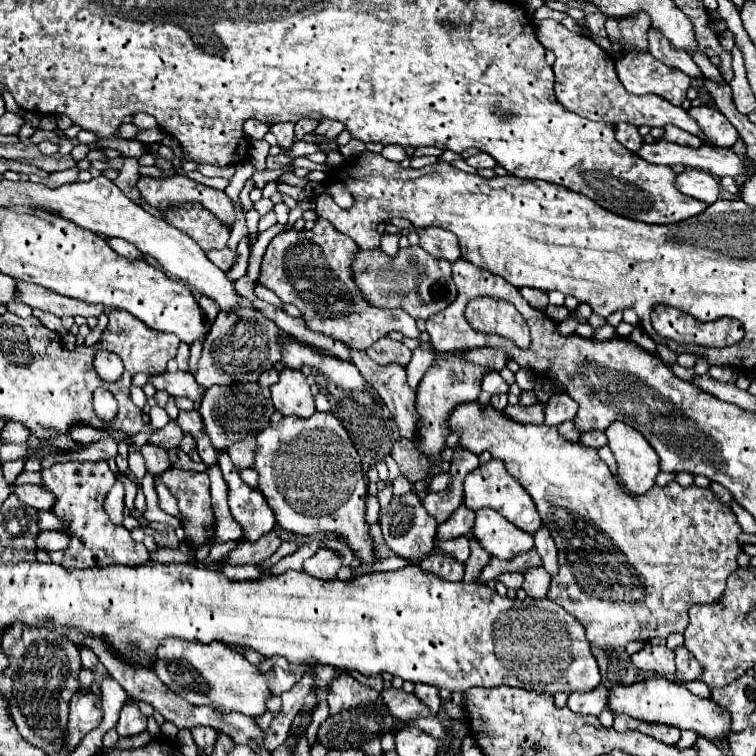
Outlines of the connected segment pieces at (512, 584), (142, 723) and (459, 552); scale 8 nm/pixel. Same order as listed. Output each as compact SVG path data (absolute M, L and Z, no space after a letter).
M514 572L514 574L502 574L498 580L500 580L506 588L518 590L518 588L522 586L522 582L524 582L524 574L520 574L520 572Z
M132 698L122 706L116 730L120 736L134 736L146 730L146 716L140 712L138 704Z
M460 536L454 540L446 540L442 542L438 548L442 548L444 552L448 552L454 560L458 562L466 562L470 556L470 548L468 548L468 536Z

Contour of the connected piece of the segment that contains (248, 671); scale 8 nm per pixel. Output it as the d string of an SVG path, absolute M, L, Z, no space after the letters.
M178 638L164 640L158 648L158 660L154 670L168 688L178 696L184 696L194 706L210 706L218 712L242 712L248 718L258 718L266 712L266 702L272 698L268 680L272 670L260 672L246 660L244 654L226 646L224 642L184 642Z

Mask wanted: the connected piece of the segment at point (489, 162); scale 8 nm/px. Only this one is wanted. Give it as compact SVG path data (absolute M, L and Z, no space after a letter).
M484 152L468 158L466 162L468 162L470 166L474 166L476 170L480 170L480 168L494 168L494 166L496 166L496 160L494 160L490 154L484 154Z

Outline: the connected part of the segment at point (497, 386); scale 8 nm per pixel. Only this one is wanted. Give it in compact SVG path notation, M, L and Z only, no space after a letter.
M486 372L480 386L488 394L506 394L508 392L508 384L502 380L502 376L498 372Z

